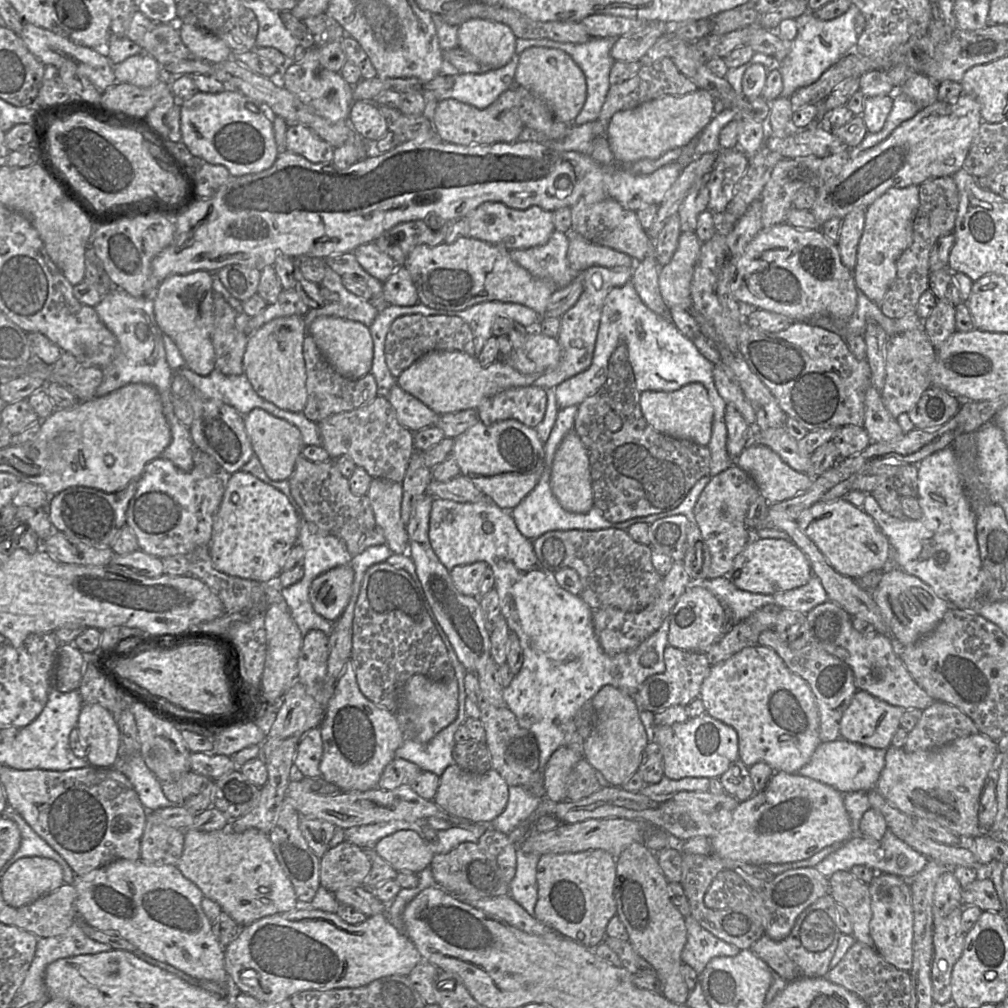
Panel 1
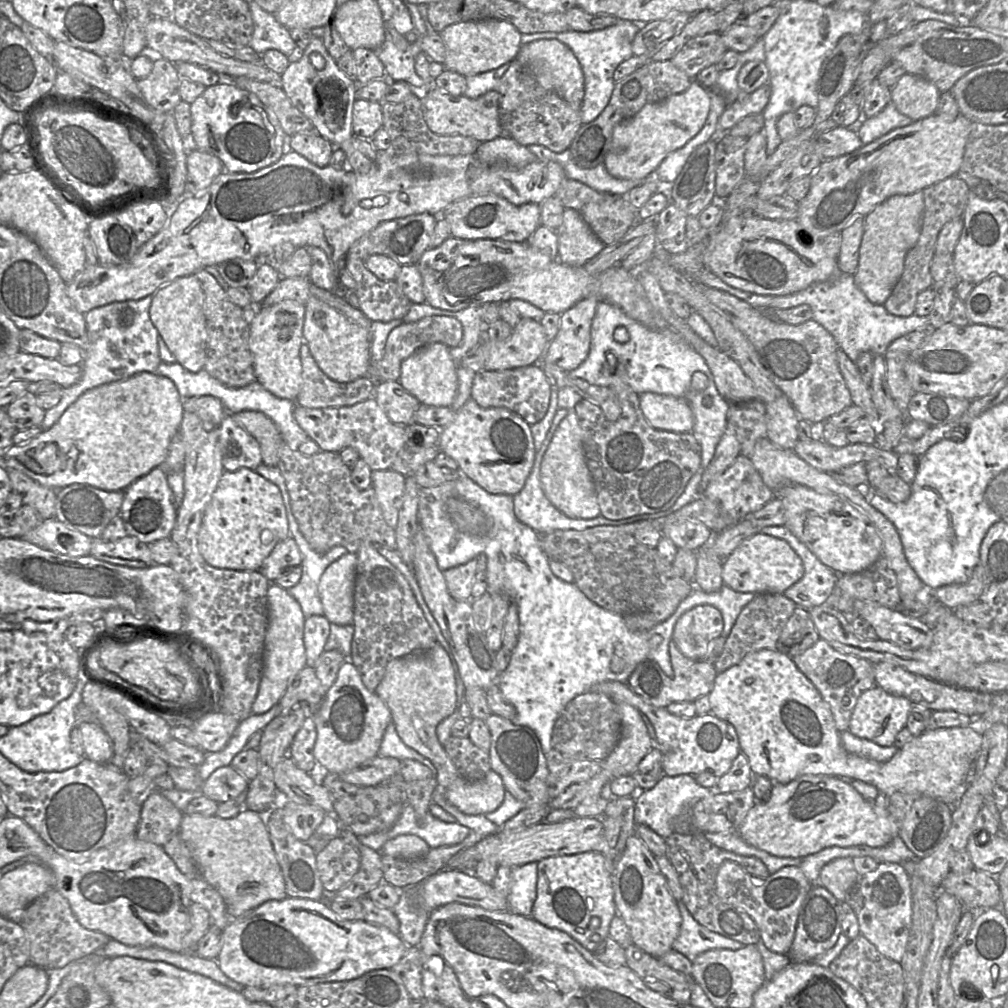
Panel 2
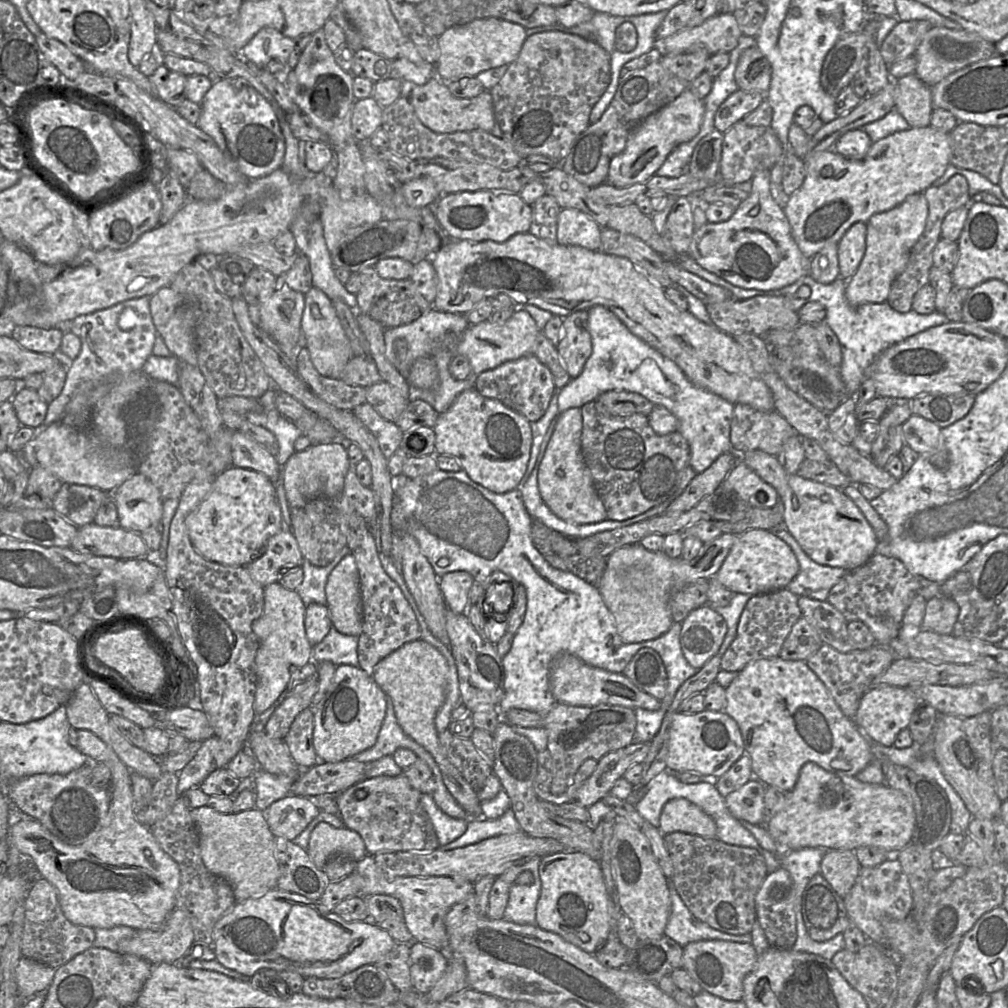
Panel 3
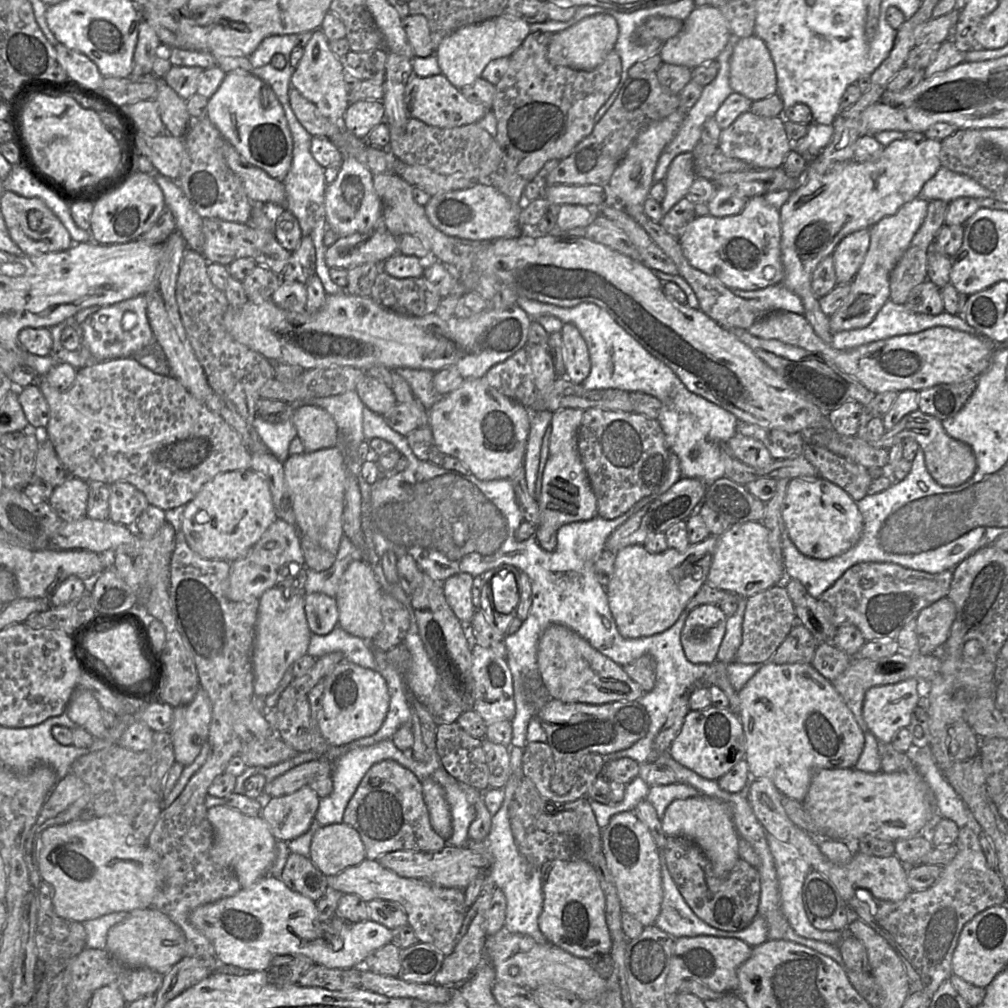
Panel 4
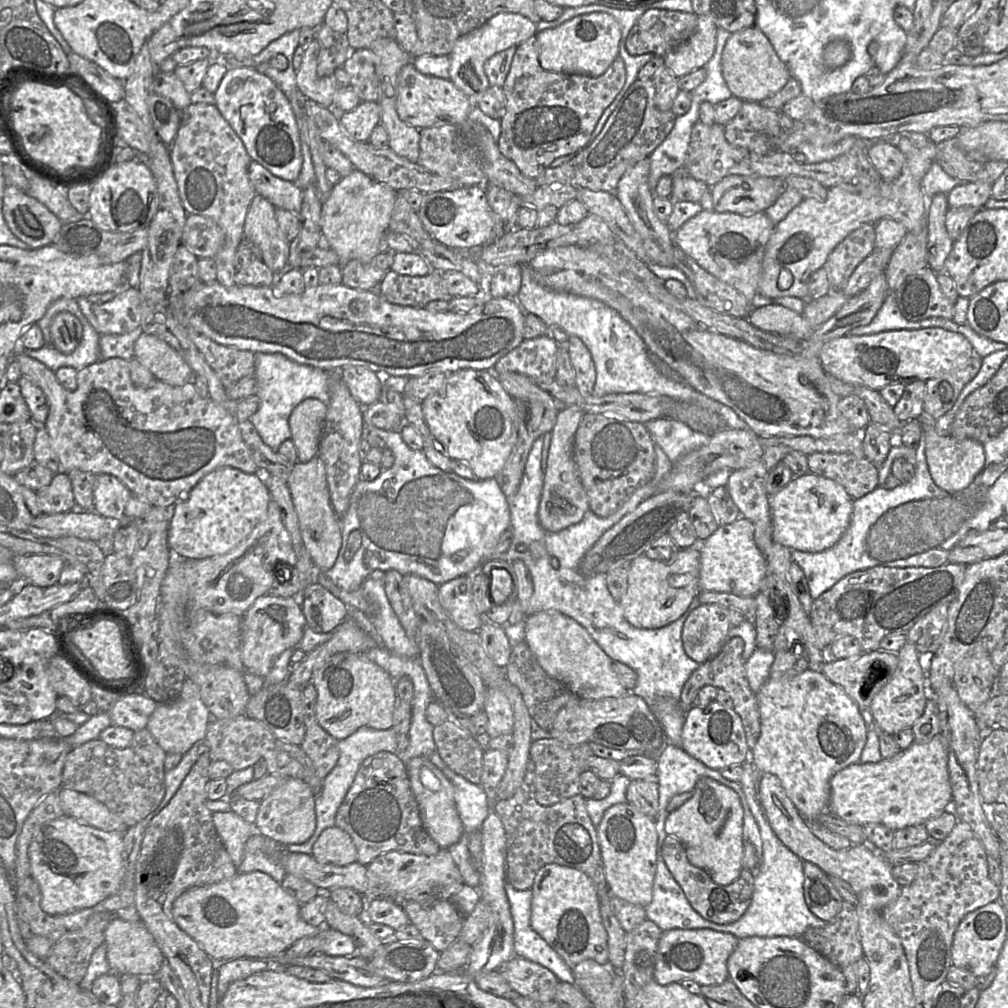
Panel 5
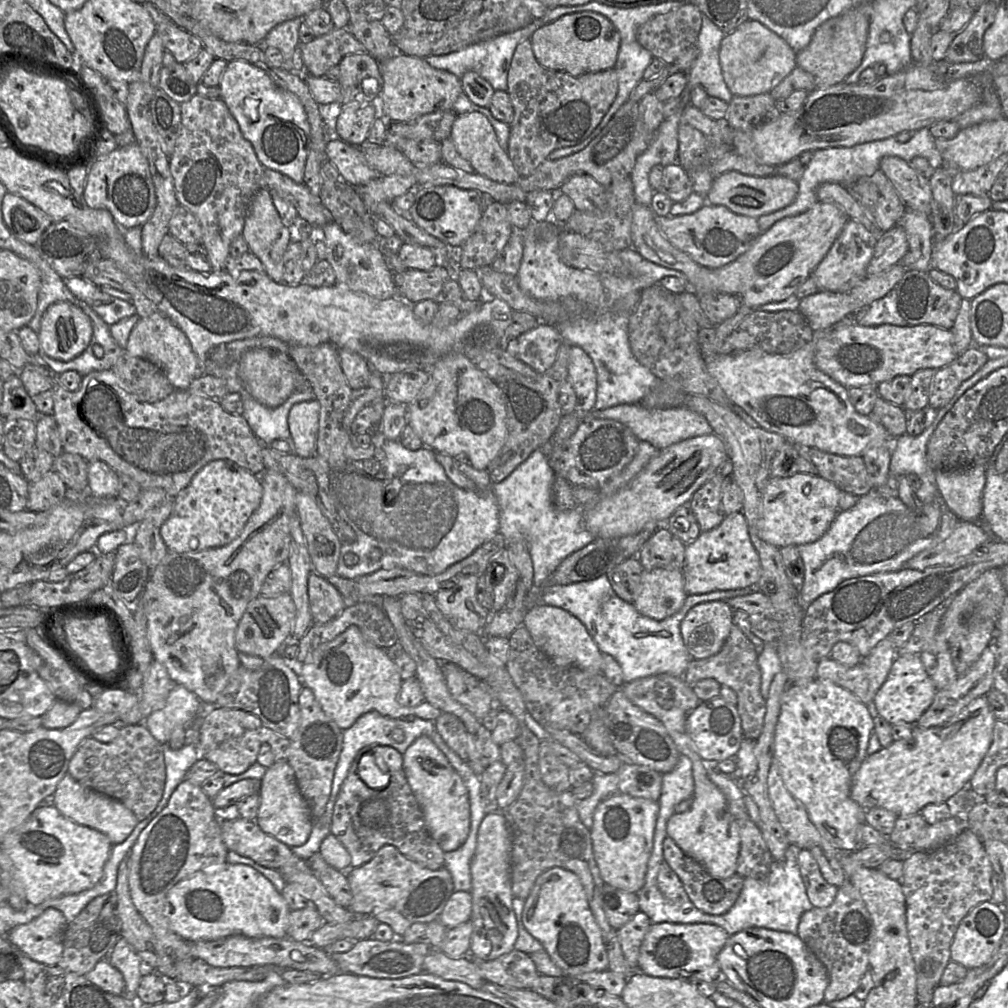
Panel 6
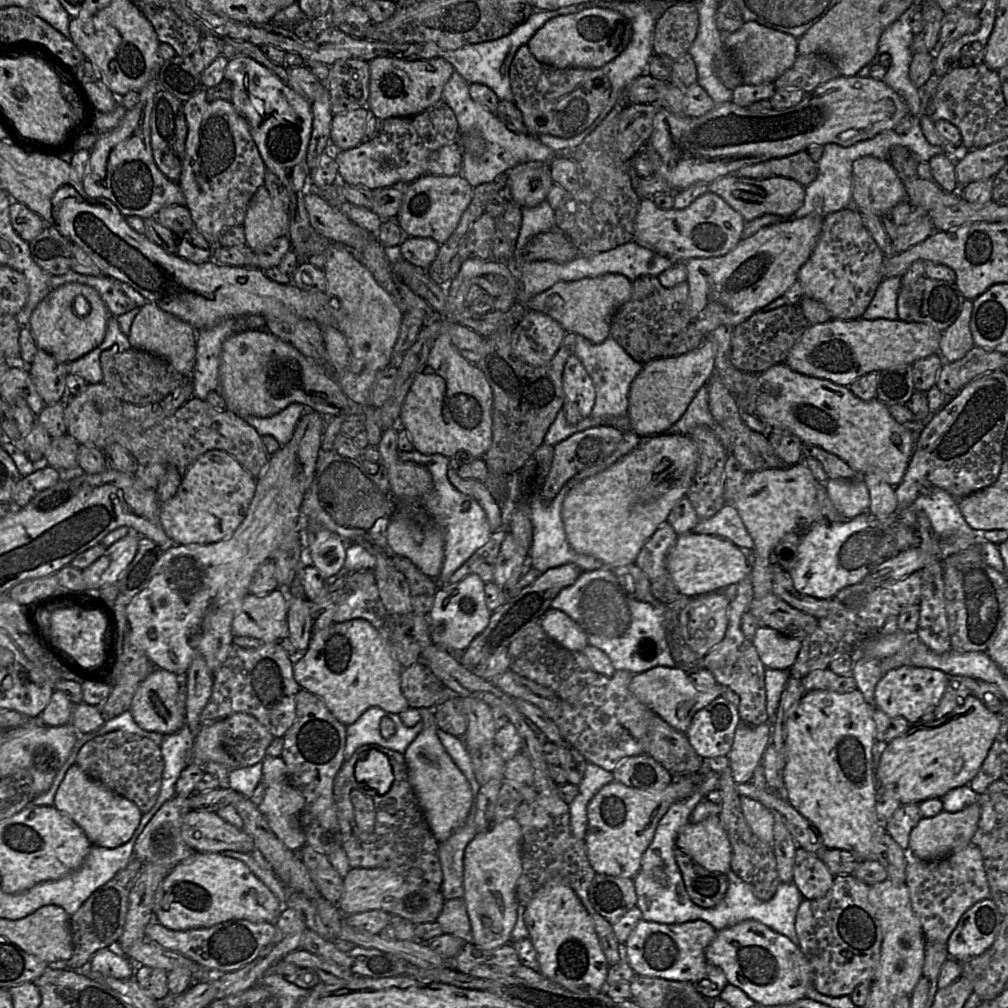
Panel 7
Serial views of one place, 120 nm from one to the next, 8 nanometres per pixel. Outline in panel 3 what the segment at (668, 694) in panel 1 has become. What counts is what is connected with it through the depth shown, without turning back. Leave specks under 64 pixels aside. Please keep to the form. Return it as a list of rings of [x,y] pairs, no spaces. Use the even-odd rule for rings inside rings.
[[[648,647],[641,648],[623,670],[636,687],[662,700],[666,694],[667,674],[659,654]]]

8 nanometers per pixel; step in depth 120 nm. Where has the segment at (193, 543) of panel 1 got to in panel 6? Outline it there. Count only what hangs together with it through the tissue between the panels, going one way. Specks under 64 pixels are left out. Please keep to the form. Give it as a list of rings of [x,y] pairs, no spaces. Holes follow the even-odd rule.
[[[93,460],[88,462],[88,491],[94,499],[117,497],[118,474],[105,462]]]

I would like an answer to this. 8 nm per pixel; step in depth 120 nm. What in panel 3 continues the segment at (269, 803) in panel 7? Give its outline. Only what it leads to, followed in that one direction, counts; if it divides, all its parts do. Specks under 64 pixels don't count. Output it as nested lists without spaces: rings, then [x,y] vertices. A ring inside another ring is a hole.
[[[289,794],[265,811],[268,826],[275,837],[294,840],[320,813],[311,799]]]

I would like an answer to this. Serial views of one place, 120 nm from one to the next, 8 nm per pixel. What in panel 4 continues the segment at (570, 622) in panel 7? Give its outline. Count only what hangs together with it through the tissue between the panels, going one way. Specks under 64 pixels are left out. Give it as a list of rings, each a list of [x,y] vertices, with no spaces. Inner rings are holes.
[[[560,624],[549,626],[541,635],[537,651],[538,670],[553,699],[565,703],[606,704],[637,701],[645,692],[607,656],[593,648],[579,634]]]

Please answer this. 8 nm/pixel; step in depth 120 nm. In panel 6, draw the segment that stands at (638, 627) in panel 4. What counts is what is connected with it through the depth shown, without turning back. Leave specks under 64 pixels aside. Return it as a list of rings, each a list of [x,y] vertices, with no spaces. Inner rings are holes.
[[[657,568],[642,572],[639,594],[633,604],[640,614],[660,621],[677,613],[682,608],[686,597],[682,570]]]

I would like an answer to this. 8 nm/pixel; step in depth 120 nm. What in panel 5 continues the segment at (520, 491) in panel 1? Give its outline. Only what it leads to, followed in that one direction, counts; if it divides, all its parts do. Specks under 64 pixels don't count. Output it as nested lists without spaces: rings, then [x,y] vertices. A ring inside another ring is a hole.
[[[462,369],[448,374],[444,386],[421,402],[431,433],[451,459],[466,462],[477,479],[495,477],[517,441],[515,400],[492,371]]]

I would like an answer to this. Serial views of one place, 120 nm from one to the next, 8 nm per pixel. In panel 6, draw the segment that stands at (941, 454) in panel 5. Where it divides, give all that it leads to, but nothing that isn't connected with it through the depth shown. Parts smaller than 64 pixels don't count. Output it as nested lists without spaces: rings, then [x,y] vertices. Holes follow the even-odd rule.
[[[985,465],[936,471],[940,496],[960,521],[977,521],[982,514]]]

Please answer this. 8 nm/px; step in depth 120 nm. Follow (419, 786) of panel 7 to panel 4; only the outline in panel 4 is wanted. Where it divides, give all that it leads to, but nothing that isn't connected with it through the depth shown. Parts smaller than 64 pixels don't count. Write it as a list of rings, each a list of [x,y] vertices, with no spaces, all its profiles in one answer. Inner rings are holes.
[[[432,777],[425,779],[421,785],[431,826],[441,838],[447,840],[453,833],[453,827],[445,791]]]

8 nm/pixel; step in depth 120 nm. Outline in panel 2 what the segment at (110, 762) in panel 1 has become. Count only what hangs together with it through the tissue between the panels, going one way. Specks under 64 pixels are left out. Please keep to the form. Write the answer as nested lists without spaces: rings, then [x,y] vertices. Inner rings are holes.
[[[99,723],[78,725],[84,748],[84,757],[96,763],[108,763],[113,756],[113,743]]]

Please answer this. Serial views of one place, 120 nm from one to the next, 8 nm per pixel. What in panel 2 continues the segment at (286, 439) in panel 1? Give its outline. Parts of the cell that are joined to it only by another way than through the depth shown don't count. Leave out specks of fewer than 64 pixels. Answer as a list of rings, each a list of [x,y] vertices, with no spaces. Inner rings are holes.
[[[242,411],[231,416],[258,441],[262,463],[270,467],[278,466],[278,448],[283,438],[275,423],[259,411]]]

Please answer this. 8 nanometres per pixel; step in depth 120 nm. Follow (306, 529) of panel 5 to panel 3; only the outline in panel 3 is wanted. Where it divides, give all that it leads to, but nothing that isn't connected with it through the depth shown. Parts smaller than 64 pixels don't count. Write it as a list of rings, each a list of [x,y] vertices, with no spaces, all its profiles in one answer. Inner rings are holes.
[[[346,441],[312,444],[305,451],[294,452],[280,470],[280,478],[289,507],[303,507],[309,500],[320,496],[339,496],[349,468]]]

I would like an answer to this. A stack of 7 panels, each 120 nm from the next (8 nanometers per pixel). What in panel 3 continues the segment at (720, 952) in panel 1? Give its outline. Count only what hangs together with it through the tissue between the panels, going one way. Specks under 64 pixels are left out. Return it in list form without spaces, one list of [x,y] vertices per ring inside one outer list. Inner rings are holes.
[[[668,880],[668,888],[671,898],[671,913],[664,935],[677,942],[682,948],[691,942],[703,940],[751,943],[751,933],[745,935],[727,934],[698,920],[684,904],[670,880]]]

